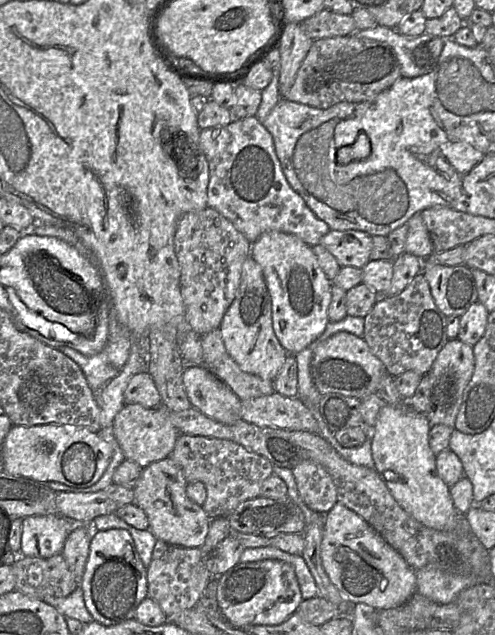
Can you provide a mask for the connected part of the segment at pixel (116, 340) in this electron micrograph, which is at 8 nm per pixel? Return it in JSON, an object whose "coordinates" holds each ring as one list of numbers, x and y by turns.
{"coordinates":[[110,304,108,342,101,352,87,356,69,347,55,348,81,368,89,386,97,393,120,373,128,360,132,342,133,337,118,322,115,309]]}

